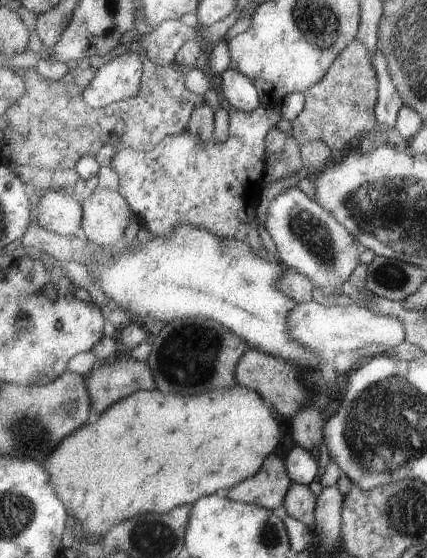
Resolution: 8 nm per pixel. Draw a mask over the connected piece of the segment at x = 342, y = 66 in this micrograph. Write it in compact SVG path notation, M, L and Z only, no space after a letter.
M355 38L333 63L328 74L307 91L304 91L303 111L291 122L292 136L301 145L320 141L344 154L351 139L374 133L379 127L376 105L379 97L379 80L372 62L372 51L365 41Z

